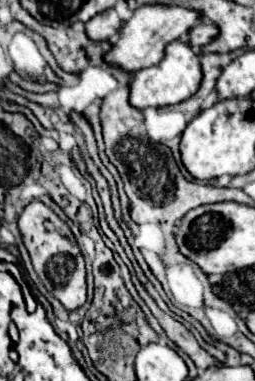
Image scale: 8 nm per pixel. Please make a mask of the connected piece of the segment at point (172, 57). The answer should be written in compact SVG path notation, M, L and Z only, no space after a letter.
M175 40L169 46L165 46L165 56L159 64L151 68L143 68L131 76L129 82L129 104L137 110L143 108L161 108L161 106L173 106L189 96L193 96L201 82L201 64L199 56L191 50L191 46L183 40Z

